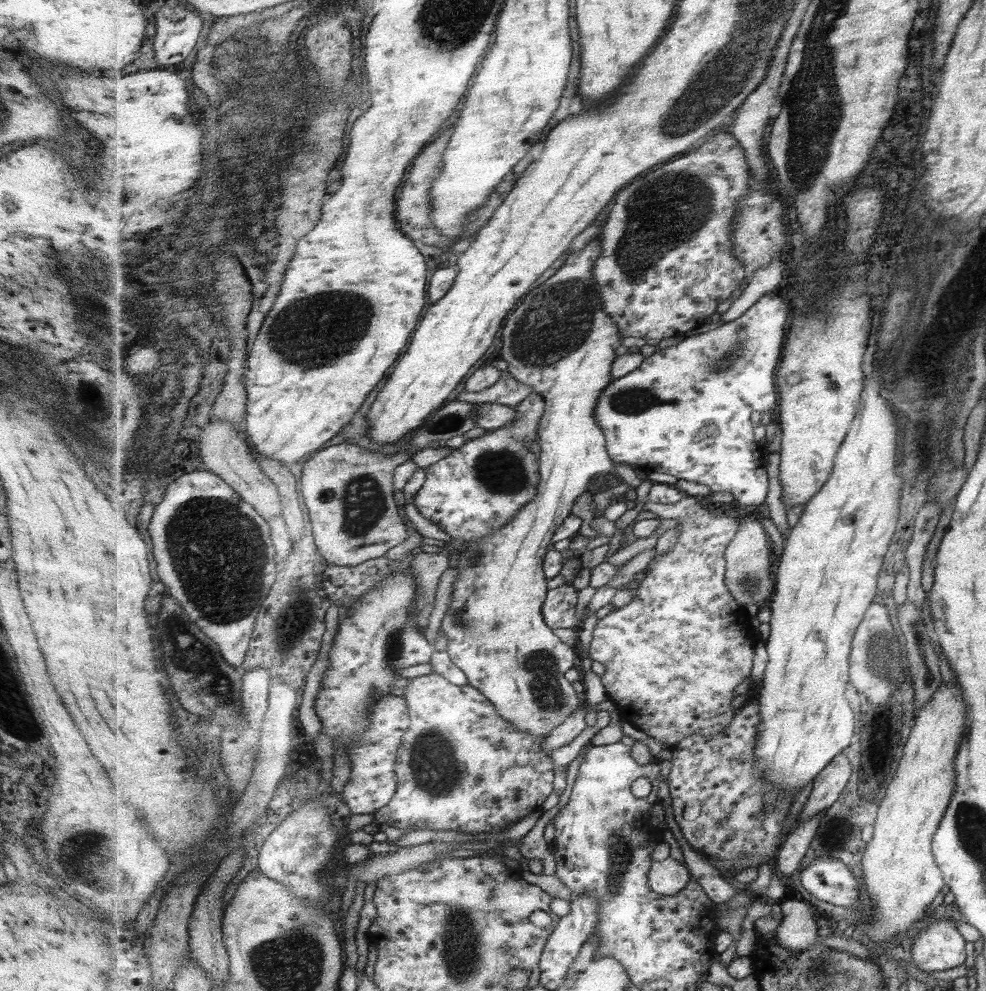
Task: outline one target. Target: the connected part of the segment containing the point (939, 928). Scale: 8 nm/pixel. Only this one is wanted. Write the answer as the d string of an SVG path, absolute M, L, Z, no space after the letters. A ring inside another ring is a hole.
M929 917L929 924L920 930L910 946L912 962L925 973L941 972L961 966L967 960L967 950L970 948L963 934L957 930L951 918L935 919Z

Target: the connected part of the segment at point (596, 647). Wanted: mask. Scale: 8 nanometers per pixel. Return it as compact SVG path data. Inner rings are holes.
M687 495L685 499L677 504L661 504L653 501L644 502L643 509L651 511L662 518L679 519L677 530L679 539L673 548L657 558L653 558L647 568L646 577L639 583L634 591L634 597L628 605L613 608L611 612L597 622L592 634L592 641L588 650L589 657L605 666L602 681L605 685L609 700L620 710L623 720L629 722L648 736L658 739L666 744L664 748L675 748L686 736L699 733L700 735L714 735L717 731L724 729L738 713L738 710L731 707L735 694L735 688L745 682L745 678L753 675L753 658L755 658L755 646L759 640L756 639L757 629L751 626L750 617L742 604L733 598L726 583L727 560L725 552L731 544L733 538L738 533L741 526L741 519L733 518L733 514L713 514L713 510L708 510L701 505L703 497Z

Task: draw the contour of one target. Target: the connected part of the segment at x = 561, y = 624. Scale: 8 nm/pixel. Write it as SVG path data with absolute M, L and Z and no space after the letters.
M562 585L549 590L548 598L542 606L543 615L551 629L577 629L585 620L585 615L577 614L579 592L571 585Z

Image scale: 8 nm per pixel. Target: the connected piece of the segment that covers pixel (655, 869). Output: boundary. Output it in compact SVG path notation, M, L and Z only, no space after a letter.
M668 857L655 861L648 874L648 885L657 893L673 896L680 894L691 881L687 865Z

